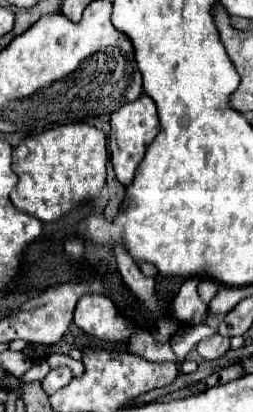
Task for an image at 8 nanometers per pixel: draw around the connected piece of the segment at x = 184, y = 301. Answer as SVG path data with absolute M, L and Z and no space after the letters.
M188 278L182 284L182 288L180 288L180 292L172 304L174 316L178 320L184 320L188 324L200 324L200 320L208 308L206 304L202 304L202 300L198 298L198 292L196 292L200 282L202 282L202 278Z

